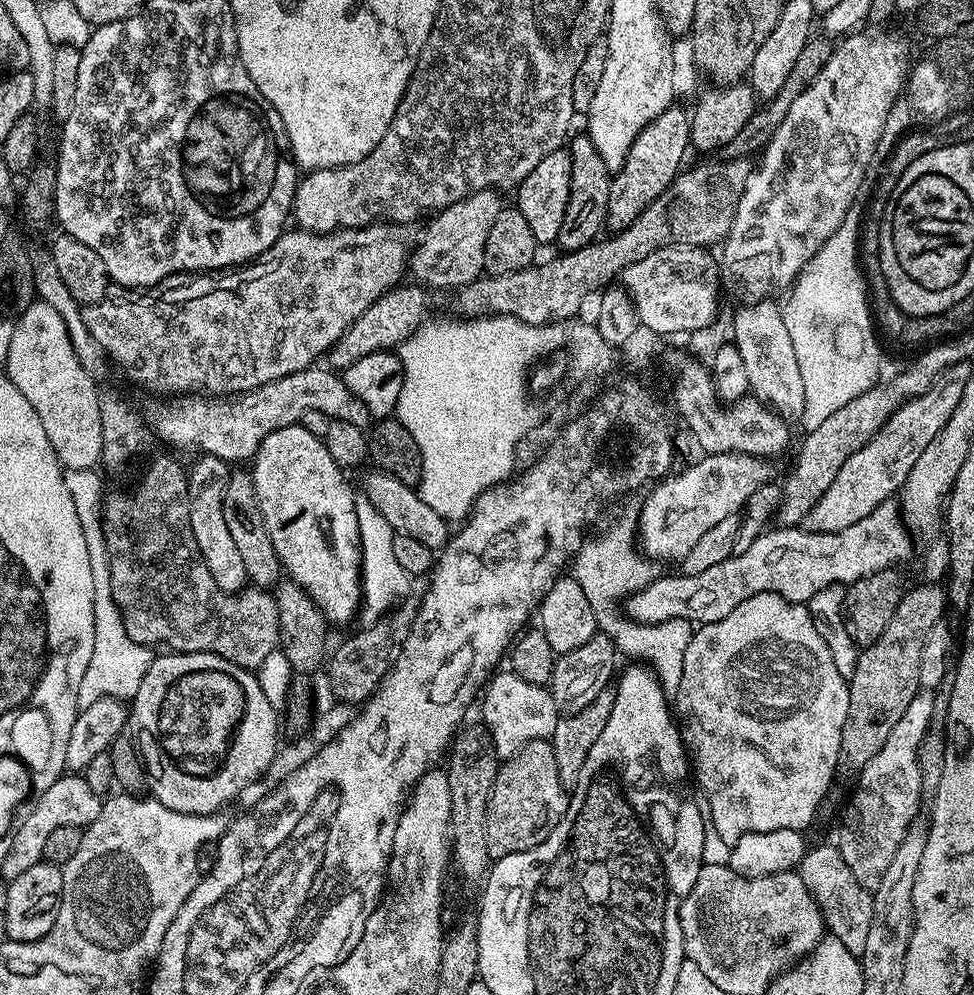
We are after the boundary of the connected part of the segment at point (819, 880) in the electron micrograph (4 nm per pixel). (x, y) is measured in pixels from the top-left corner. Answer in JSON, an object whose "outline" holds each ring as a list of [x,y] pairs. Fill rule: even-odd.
{"outline":[[[820,844],[817,848],[809,847],[805,851],[799,866],[799,874],[806,890],[815,898],[820,912],[824,915],[824,925],[827,931],[850,954],[859,957],[866,950],[866,938],[870,931],[870,918],[872,917],[872,892],[863,888],[850,874],[850,866],[846,866],[846,858],[842,858],[839,847]]]}

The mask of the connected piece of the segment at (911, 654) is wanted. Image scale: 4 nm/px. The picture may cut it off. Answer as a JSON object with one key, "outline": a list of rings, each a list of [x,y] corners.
{"outline":[[[920,582],[917,588],[912,588],[909,592],[907,589],[900,597],[900,604],[896,607],[894,618],[890,618],[890,626],[886,626],[886,630],[882,630],[882,638],[878,638],[878,642],[874,642],[857,655],[856,669],[848,680],[850,710],[846,718],[846,726],[842,730],[842,746],[838,765],[841,773],[859,774],[861,772],[866,766],[866,762],[870,762],[870,758],[874,758],[874,754],[878,754],[878,750],[882,750],[882,742],[886,742],[886,738],[890,738],[890,730],[894,730],[894,726],[898,726],[898,718],[902,718],[902,714],[906,714],[906,706],[910,706],[916,693],[921,691],[920,667],[922,666],[924,642],[933,629],[939,625],[936,623],[939,622],[940,615],[944,612],[944,603],[947,602],[949,596],[949,593],[947,591],[944,593],[942,589],[940,584],[927,582]]]}

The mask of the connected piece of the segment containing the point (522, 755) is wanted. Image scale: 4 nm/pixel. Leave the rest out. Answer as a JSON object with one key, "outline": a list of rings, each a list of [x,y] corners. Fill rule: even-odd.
{"outline":[[[535,740],[518,754],[507,757],[496,769],[496,781],[486,806],[486,846],[493,861],[506,858],[506,854],[518,854],[538,846],[548,837],[549,830],[557,824],[568,809],[569,793],[558,778],[558,762],[554,762],[554,750],[548,740]]]}

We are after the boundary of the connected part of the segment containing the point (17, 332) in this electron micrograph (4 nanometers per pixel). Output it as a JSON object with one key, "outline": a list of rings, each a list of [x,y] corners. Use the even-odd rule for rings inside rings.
{"outline":[[[39,298],[32,301],[26,311],[15,317],[8,351],[6,374],[22,390],[22,395],[30,406],[34,406],[34,414],[42,422],[46,430],[46,438],[50,438],[50,446],[54,446],[54,454],[60,459],[64,468],[86,470],[96,468],[101,463],[102,454],[102,414],[100,413],[101,393],[96,393],[97,381],[78,362],[78,354],[74,354],[74,346],[70,342],[70,334],[66,330],[66,322],[62,322],[62,314],[54,310],[46,301]]]}

